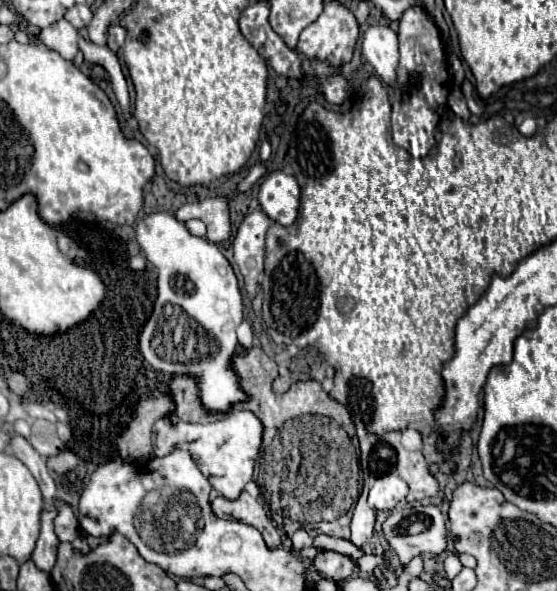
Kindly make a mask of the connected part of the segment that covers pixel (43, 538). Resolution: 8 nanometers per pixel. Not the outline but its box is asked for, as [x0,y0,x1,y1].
[32,504,60,572]

